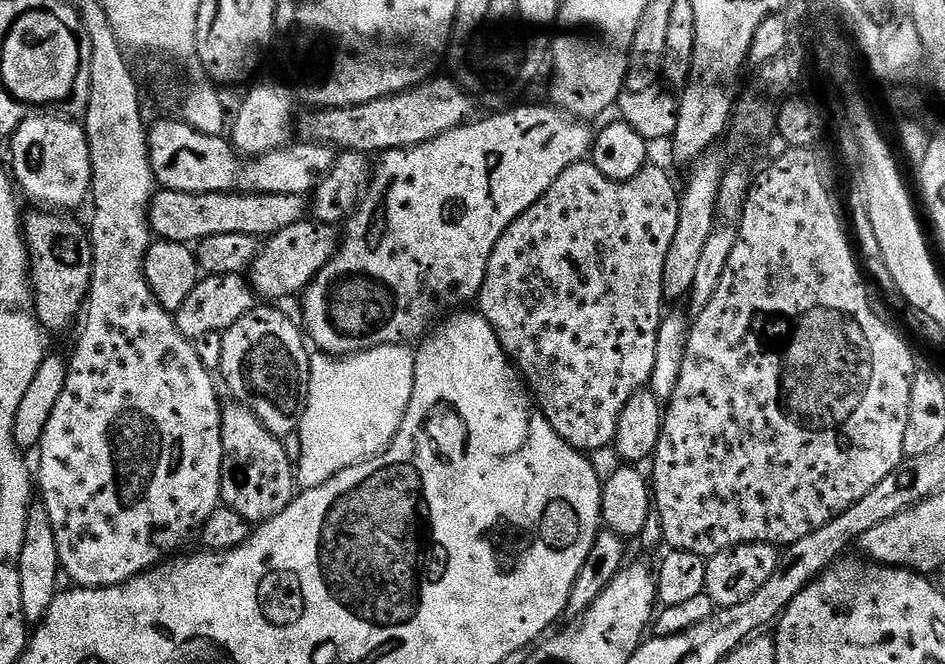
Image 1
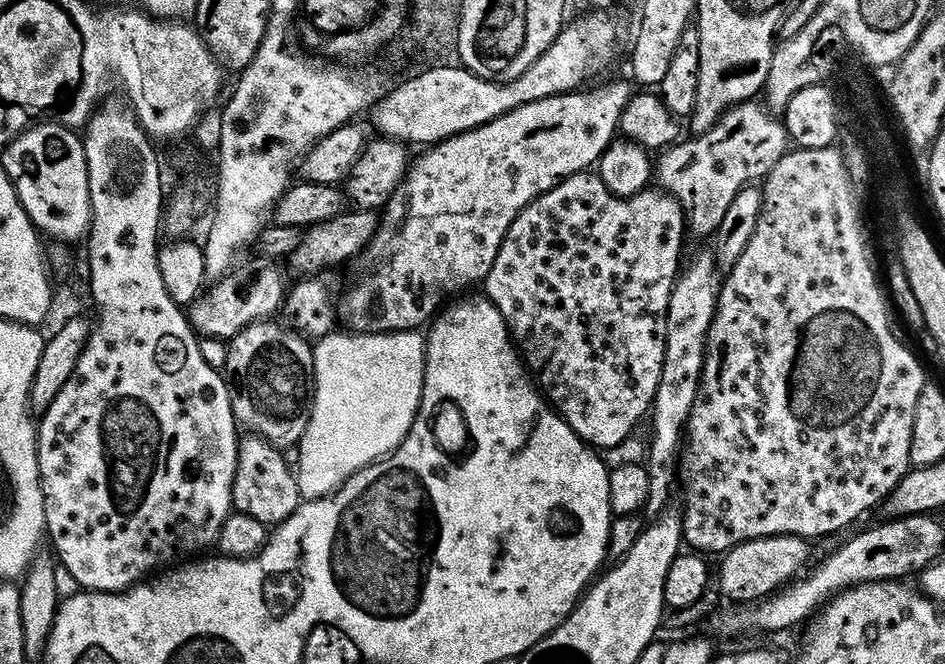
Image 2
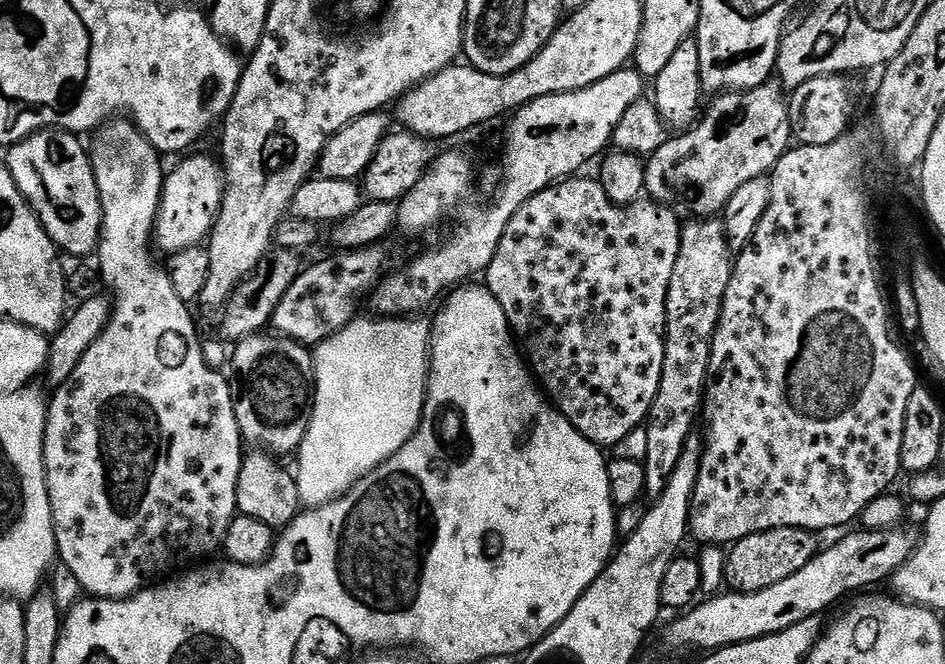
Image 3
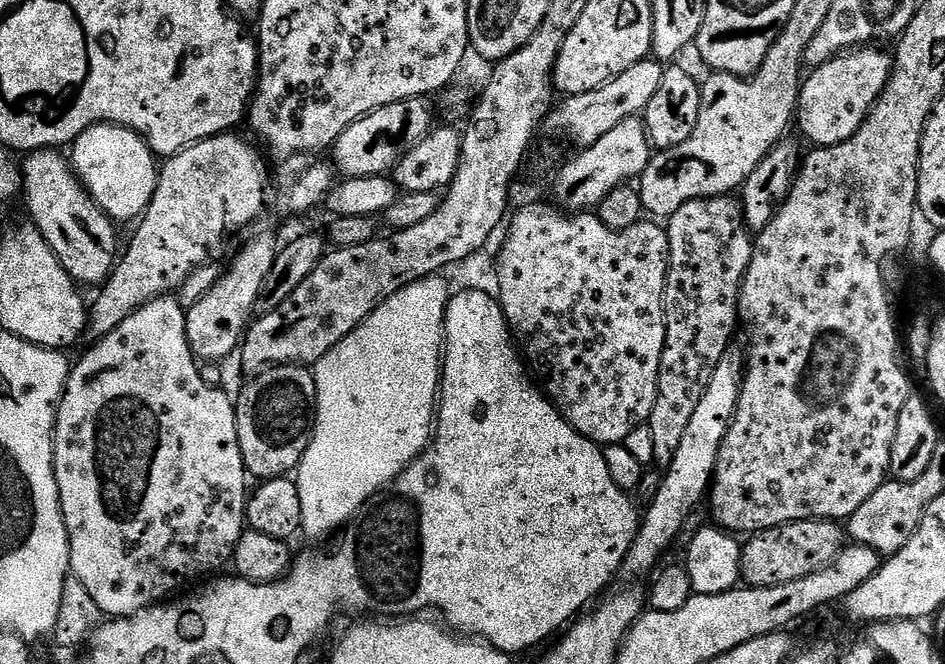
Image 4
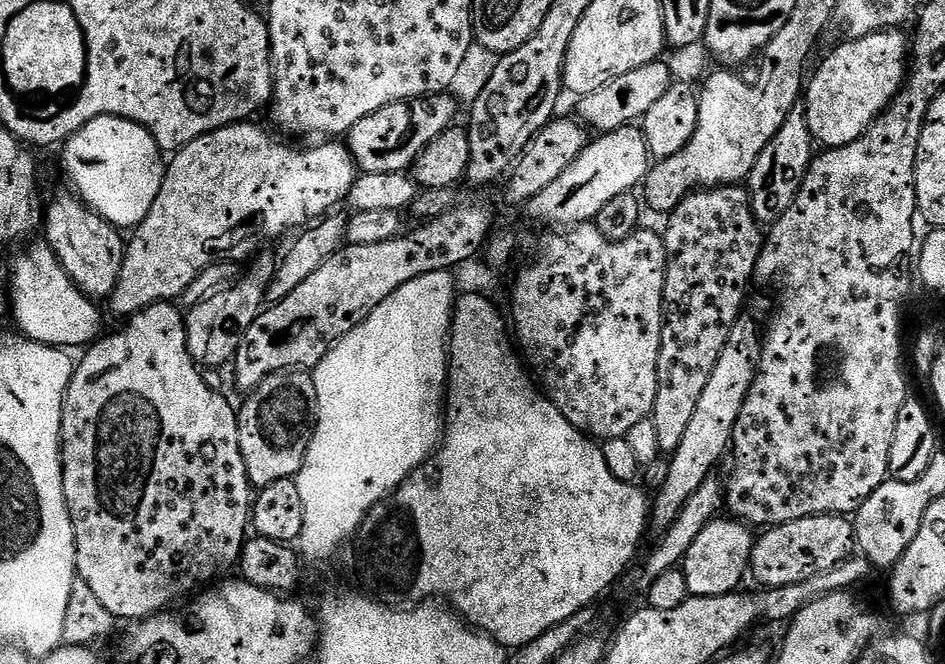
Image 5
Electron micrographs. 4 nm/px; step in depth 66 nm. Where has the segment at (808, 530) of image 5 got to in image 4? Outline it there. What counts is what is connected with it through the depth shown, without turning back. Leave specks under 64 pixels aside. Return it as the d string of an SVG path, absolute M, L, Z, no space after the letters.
M799 520L782 526L774 526L770 530L762 530L749 535L747 540L740 549L740 575L743 583L749 588L773 588L782 586L786 582L798 582L798 578L806 578L828 567L840 553L840 549L845 547L846 532L839 523L830 520Z

